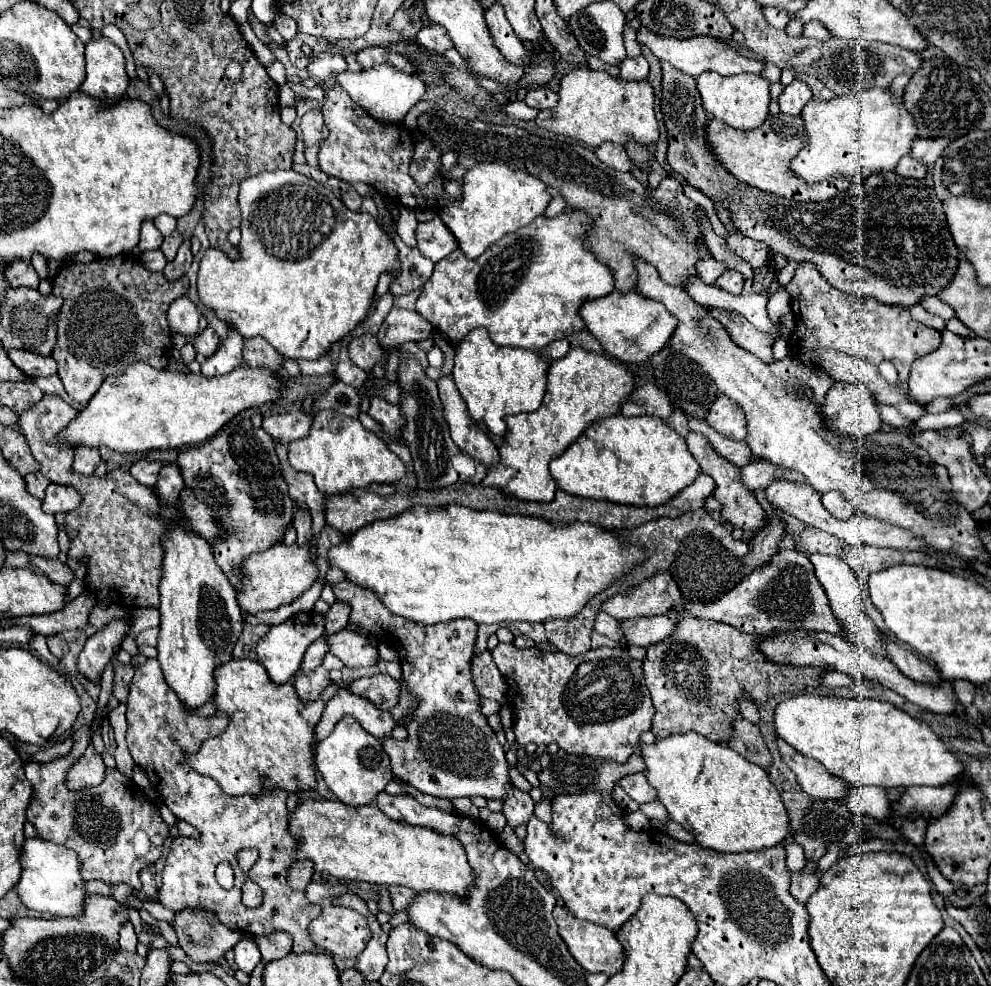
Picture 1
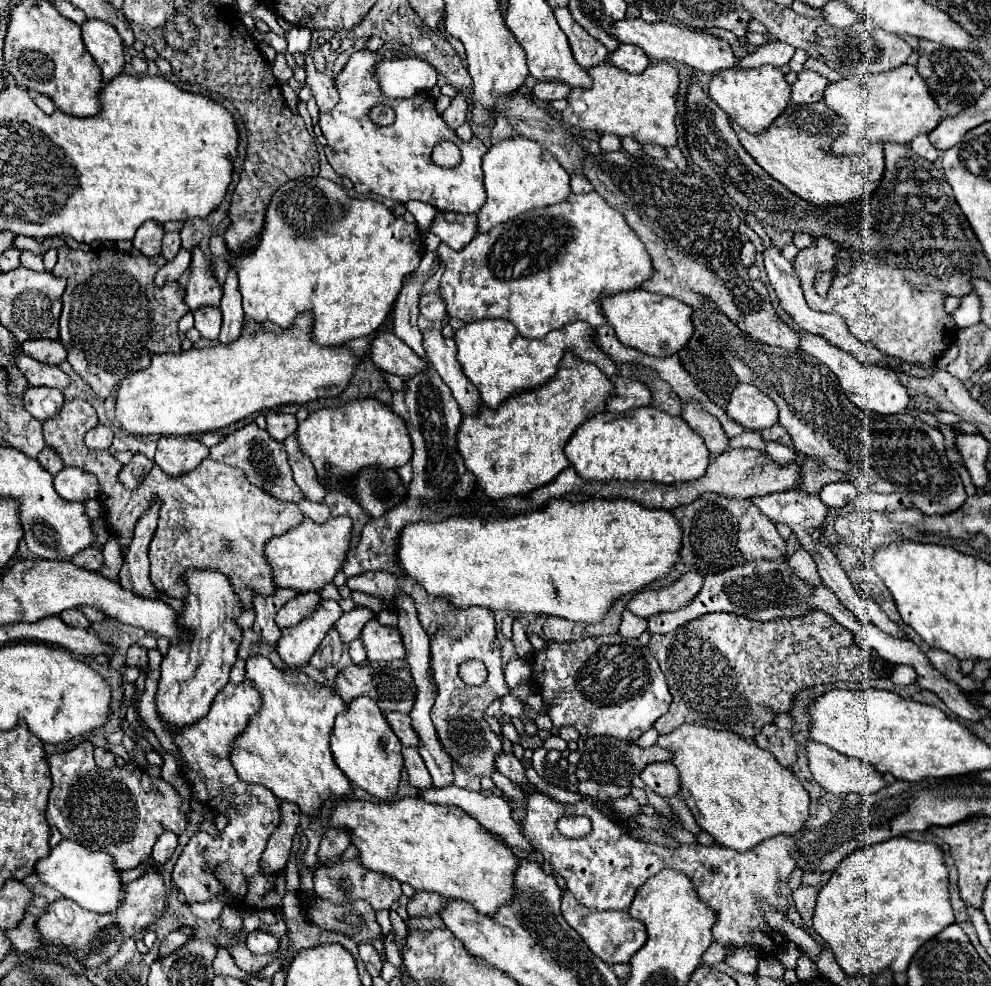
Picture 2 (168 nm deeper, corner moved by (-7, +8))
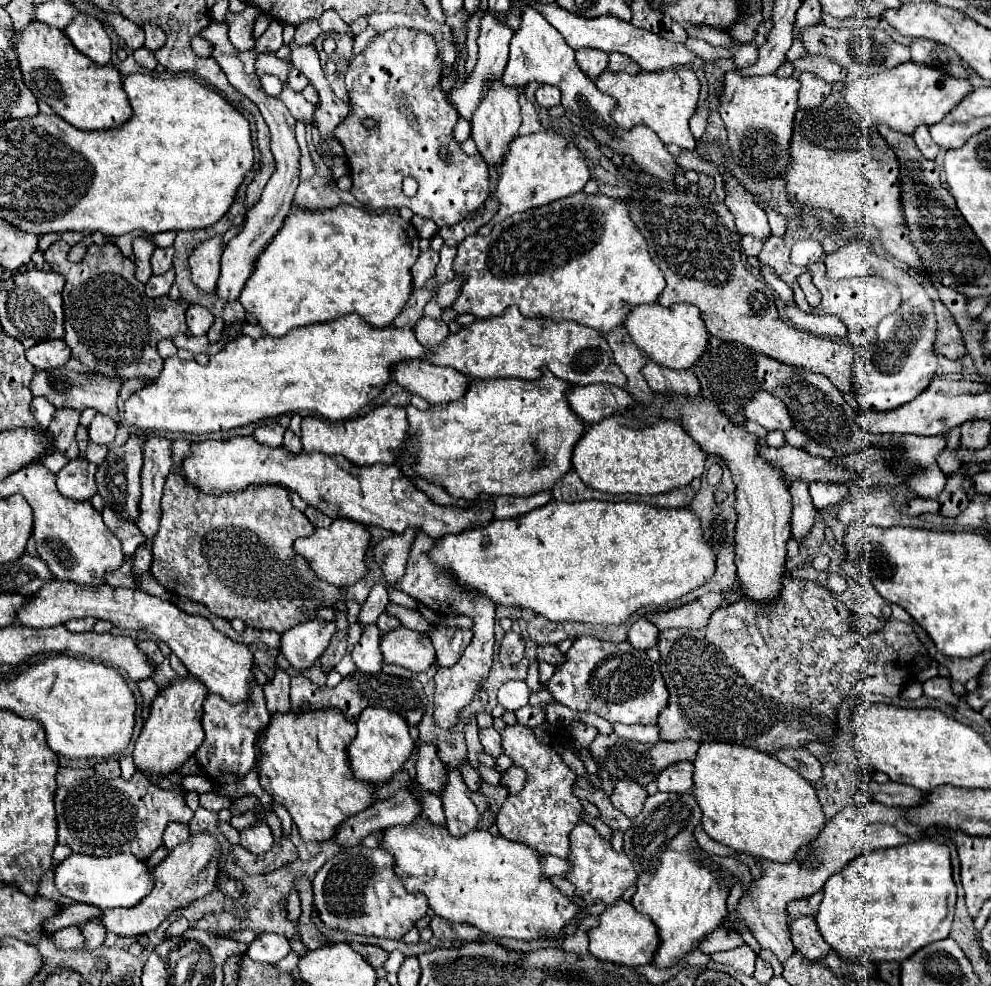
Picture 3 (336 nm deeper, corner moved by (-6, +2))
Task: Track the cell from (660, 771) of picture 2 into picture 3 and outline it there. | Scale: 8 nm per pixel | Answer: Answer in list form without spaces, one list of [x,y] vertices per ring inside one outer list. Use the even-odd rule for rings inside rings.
[[[677,762],[669,768],[665,768],[657,778],[657,786],[661,792],[691,792],[693,764],[691,762]]]

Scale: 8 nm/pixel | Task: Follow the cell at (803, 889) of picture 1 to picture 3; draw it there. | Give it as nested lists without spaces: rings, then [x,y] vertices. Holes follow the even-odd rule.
[[[803,916],[795,922],[791,922],[789,928],[791,928],[793,946],[803,958],[823,960],[831,952],[831,946],[825,942],[825,938],[821,936],[821,932],[811,916]]]

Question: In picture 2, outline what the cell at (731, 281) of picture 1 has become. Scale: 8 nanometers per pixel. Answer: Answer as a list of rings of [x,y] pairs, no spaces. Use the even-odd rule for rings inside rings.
[[[746,242],[744,248],[742,248],[742,252],[740,252],[740,260],[742,260],[744,268],[750,268],[754,264],[754,254],[756,254],[754,244],[752,242]]]

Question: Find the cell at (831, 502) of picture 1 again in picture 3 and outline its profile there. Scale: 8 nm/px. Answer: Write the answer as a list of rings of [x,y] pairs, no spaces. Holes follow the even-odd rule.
[[[811,482],[809,494],[817,508],[827,508],[845,500],[849,494],[849,488],[845,484],[835,484],[835,482]]]

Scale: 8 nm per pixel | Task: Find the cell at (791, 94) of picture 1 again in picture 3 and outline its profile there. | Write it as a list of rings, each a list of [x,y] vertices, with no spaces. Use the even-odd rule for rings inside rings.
[[[803,72],[799,76],[801,90],[799,90],[799,106],[809,110],[825,102],[825,98],[831,94],[831,84],[825,82],[823,78],[817,78],[813,72]]]

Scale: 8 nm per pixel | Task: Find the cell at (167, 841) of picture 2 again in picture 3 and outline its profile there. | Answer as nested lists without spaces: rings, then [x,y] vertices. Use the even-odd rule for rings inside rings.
[[[171,822],[165,830],[165,836],[163,836],[163,846],[173,850],[177,844],[181,844],[183,840],[189,838],[189,826],[187,824],[179,824],[179,822]]]

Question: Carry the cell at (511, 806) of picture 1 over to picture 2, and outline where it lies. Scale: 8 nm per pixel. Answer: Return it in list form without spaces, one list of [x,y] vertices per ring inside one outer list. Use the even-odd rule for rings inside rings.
[[[500,754],[498,756],[498,770],[516,786],[528,786],[528,778],[526,778],[526,768],[524,764],[514,756],[514,754]]]

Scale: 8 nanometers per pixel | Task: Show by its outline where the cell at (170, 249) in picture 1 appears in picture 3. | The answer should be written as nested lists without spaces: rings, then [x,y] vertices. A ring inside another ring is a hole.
[[[169,246],[169,248],[155,248],[155,252],[151,256],[153,274],[165,274],[171,268],[173,254],[175,254],[175,248],[173,246]]]

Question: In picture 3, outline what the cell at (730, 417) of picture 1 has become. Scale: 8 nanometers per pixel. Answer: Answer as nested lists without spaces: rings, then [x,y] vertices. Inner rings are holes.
[[[759,392],[753,396],[753,400],[745,406],[747,420],[759,422],[767,430],[789,430],[793,428],[793,420],[789,416],[789,410],[785,402],[769,392]]]

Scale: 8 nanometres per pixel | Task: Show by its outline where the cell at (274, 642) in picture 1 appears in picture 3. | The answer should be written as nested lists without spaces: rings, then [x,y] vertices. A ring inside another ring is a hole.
[[[321,618],[307,620],[305,624],[297,624],[283,632],[281,652],[293,668],[311,668],[321,658],[323,650],[329,646],[333,632],[335,622],[327,622]]]

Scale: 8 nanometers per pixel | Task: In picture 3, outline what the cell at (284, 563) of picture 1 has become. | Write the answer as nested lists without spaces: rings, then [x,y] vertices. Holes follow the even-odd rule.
[[[339,518],[339,520],[333,520],[331,526],[317,528],[311,536],[299,538],[295,542],[295,550],[299,556],[309,560],[313,572],[319,578],[327,580],[337,588],[347,588],[367,576],[369,566],[365,562],[365,552],[369,544],[371,544],[371,532],[363,524],[357,524],[347,518]]]

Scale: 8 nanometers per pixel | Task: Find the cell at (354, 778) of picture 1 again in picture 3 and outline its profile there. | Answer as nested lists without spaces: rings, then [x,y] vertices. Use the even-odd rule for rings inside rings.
[[[369,706],[357,718],[357,736],[349,746],[349,762],[353,776],[375,786],[381,786],[401,770],[405,760],[415,750],[415,740],[409,734],[409,724],[397,712],[385,710],[383,706]]]

